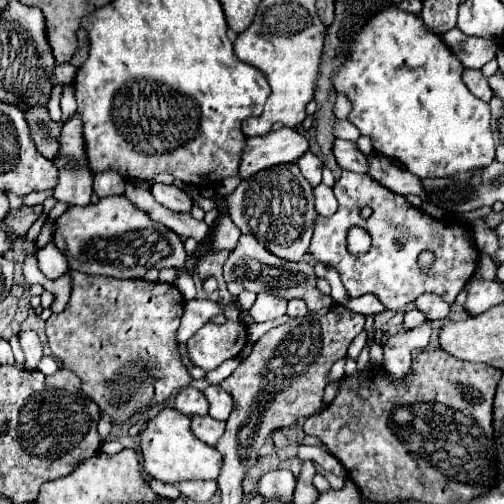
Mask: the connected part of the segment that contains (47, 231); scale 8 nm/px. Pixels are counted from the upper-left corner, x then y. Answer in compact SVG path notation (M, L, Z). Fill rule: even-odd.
M55 221L51 223L51 225L43 225L43 229L41 229L41 235L35 239L35 245L37 245L37 249L41 249L41 247L45 247L45 243L51 243L53 241L53 231L55 231Z

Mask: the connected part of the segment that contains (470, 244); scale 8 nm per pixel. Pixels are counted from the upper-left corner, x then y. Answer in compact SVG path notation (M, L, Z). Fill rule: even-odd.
M343 171L341 179L335 183L335 197L339 201L339 209L335 215L319 217L315 221L313 239L307 253L315 261L325 263L339 273L349 297L371 293L385 305L385 309L401 311L421 293L437 293L451 305L469 277L473 277L479 261L479 251L475 249L473 231L469 235L469 229L461 223L439 221L437 235L437 219L425 215L425 211L413 207L403 195L389 191L369 175L351 171ZM363 205L369 205L373 209L373 215L365 221L363 217L359 217L359 209ZM349 227L363 227L371 235L373 243L367 255L355 257L349 253ZM395 241L399 241L401 247L395 247ZM421 251L431 251L435 255L435 261L429 269L421 269L417 263Z

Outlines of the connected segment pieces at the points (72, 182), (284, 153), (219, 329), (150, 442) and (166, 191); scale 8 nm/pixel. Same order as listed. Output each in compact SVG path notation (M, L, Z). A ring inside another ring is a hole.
M79 115L65 121L59 141L59 159L53 163L59 171L59 185L55 187L53 197L69 205L89 205L93 195L93 173L83 151L83 123Z
M289 127L275 129L265 137L249 137L241 153L239 177L247 179L261 169L281 163L295 163L305 151L307 139Z
M209 321L187 341L187 353L193 365L201 367L203 371L211 371L217 369L223 361L237 357L245 345L247 345L247 325L243 321L225 321L223 325Z
M161 409L155 417L149 419L147 427L139 433L139 449L143 455L143 469L149 477L163 481L163 483L177 483L177 481L185 481L185 479L217 479L219 477L219 469L221 469L221 453L211 447L205 445L203 441L195 439L191 433L191 419L175 409Z
M153 183L151 187L153 197L157 199L157 203L165 205L171 211L191 211L193 201L187 193L183 193L177 185L163 185L163 183Z

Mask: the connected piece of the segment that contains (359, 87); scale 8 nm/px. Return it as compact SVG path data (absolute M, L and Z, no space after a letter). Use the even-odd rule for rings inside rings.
M389 5L385 11L377 11L377 15L373 19L369 19L369 23L365 23L365 27L351 39L351 51L347 61L339 67L333 85L337 89L337 93L347 95L347 99L351 101L351 113L347 117L347 121L351 121L353 125L357 125L359 133L369 137L373 141L373 149L393 161L399 161L403 167L407 167L413 175L417 175L419 179L425 177L447 177L453 175L457 171L471 171L471 169L483 169L487 167L493 159L495 159L495 145L493 145L493 135L491 135L491 127L489 127L489 105L483 103L481 99L477 99L463 83L461 79L461 71L465 71L465 67L461 65L461 61L453 55L453 51L449 51L445 47L445 41L441 39L441 35L429 31L423 23L423 19L419 15L401 11L397 5Z

